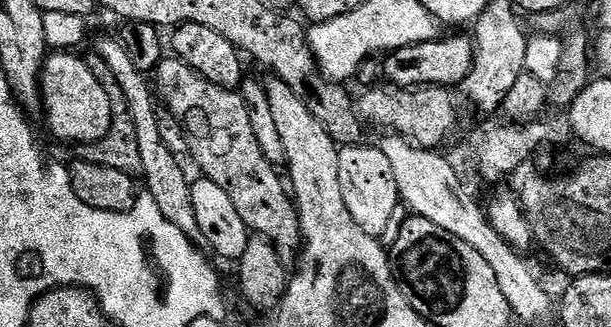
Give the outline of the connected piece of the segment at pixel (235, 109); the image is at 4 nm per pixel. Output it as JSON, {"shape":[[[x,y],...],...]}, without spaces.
{"shape":[[[176,56],[162,58],[155,77],[156,93],[164,105],[165,102],[169,105],[166,106],[168,113],[181,119],[181,126],[189,141],[189,154],[197,161],[200,173],[219,184],[219,188],[231,196],[235,212],[239,212],[249,231],[270,242],[286,264],[296,263],[303,249],[297,204],[282,175],[281,178],[277,175],[280,174],[278,167],[263,156],[259,140],[255,140],[255,131],[251,128],[247,104],[240,93],[211,84],[211,80],[199,76],[195,68]]]}

